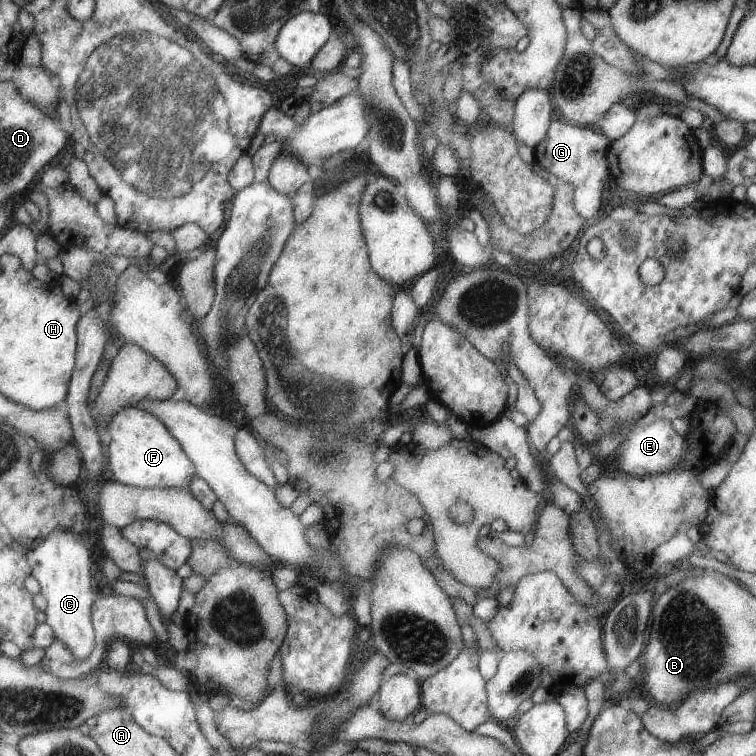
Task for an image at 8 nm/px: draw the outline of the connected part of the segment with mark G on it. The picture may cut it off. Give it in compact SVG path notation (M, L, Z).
M560 120L550 121L546 136L535 146L535 162L544 170L551 172L558 178L573 180L577 183L577 192L574 195L576 209L583 213L586 219L597 218L602 208L602 191L606 180L610 178L607 152L613 140L606 134Z

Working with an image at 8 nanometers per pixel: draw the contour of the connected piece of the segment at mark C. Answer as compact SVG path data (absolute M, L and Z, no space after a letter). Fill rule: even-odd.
M57 531L28 556L33 564L34 575L43 586L41 594L46 598L48 607L47 623L54 627L57 640L66 643L76 658L88 660L97 650L98 636L94 614L94 560L92 552L84 546L79 533Z

